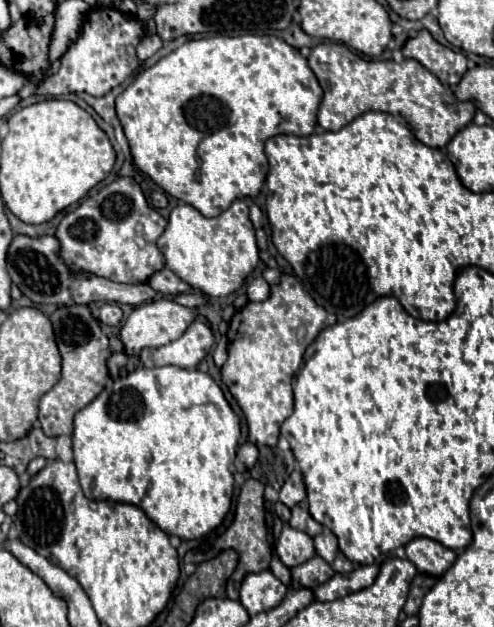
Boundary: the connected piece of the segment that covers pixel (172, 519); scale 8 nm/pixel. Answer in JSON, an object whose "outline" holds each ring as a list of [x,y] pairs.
{"outline":[[[177,366],[139,368],[103,388],[91,404],[75,414],[73,462],[89,500],[133,504],[165,534],[197,540],[213,532],[231,508],[235,480],[229,466],[235,460],[237,440],[239,416],[209,374]]]}

